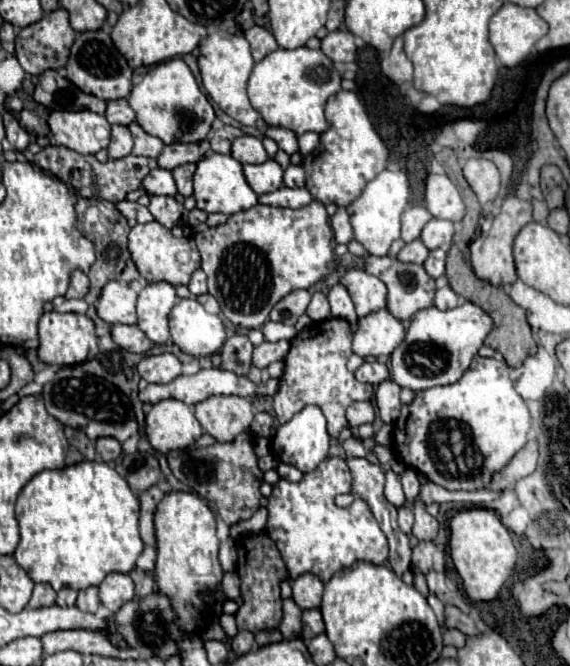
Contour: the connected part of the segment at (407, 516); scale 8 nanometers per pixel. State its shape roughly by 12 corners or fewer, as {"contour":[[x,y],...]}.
{"contour":[[399,508],[399,528],[409,534],[413,526],[413,508]]}

